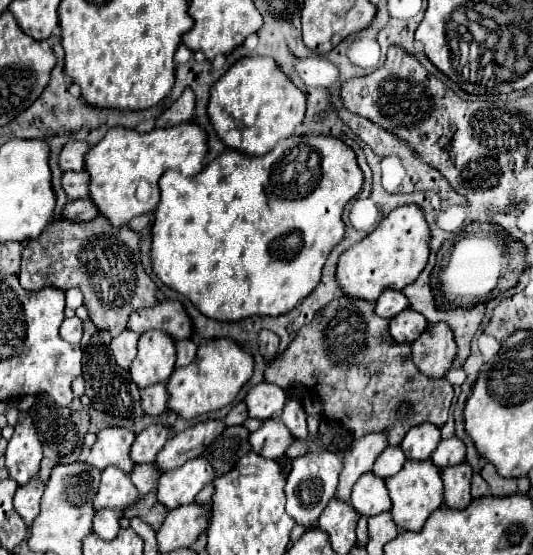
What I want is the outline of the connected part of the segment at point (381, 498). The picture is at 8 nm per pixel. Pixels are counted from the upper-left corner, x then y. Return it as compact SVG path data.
M363 473L363 477L359 477L359 481L353 485L351 505L359 515L373 517L383 511L389 511L393 503L385 481L375 473Z

